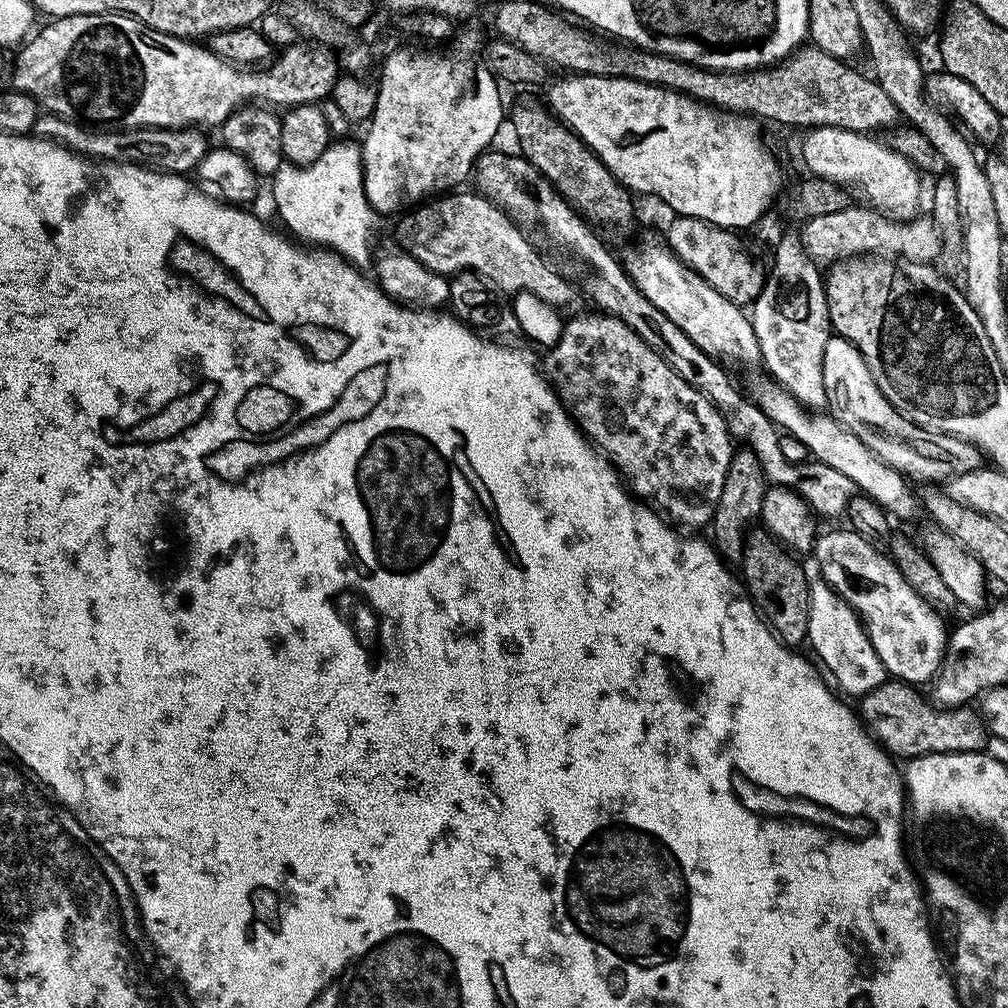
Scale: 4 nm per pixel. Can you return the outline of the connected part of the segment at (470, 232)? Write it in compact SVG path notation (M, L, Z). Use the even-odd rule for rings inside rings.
M464 190L429 199L405 211L397 219L401 220L396 224L395 243L441 276L451 278L457 272L477 272L501 293L529 291L559 310L570 307L578 297L577 285L559 276L536 253L535 246L519 232L517 221L487 195L460 191Z

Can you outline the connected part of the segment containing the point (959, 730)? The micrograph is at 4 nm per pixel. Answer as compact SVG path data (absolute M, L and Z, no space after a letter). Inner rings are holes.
M890 678L884 681L880 686L874 688L874 690L870 691L870 693L861 697L858 702L858 714L861 720L865 723L865 725L869 728L869 731L872 733L873 737L879 742L880 746L884 748L884 750L890 753L893 757L897 759L902 758L902 760L909 760L916 756L924 756L927 753L958 753L958 752L977 752L983 751L985 749L986 738L988 739L988 731L987 727L981 718L980 714L975 710L971 709L968 706L961 706L958 708L951 709L942 709L938 706L933 706L933 703L925 696L925 698L919 693L921 692L917 687L913 685L909 685L904 681L899 681L895 678Z

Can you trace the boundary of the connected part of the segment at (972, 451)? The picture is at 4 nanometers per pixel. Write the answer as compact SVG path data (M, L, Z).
M833 335L826 342L824 357L822 358L822 382L826 386L826 408L831 416L837 420L850 434L866 444L870 451L882 462L893 467L905 478L920 480L919 482L940 482L949 476L957 476L966 470L981 467L982 453L970 442L957 436L948 436L945 432L929 432L910 422L899 410L887 400L878 390L878 382L870 374L870 366L862 358L862 354L849 340Z

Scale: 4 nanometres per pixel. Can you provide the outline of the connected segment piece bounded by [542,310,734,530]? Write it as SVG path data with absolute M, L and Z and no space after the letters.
M591 311L585 316L574 317L572 321L569 319L564 325L557 344L549 347L543 353L545 356L544 360L542 356L542 371L548 383L555 388L561 404L567 408L568 415L575 420L577 428L592 441L593 445L603 455L609 457L612 463L616 465L617 472L626 481L633 497L639 498L643 503L655 508L657 512L663 514L669 521L675 522L681 529L700 530L696 528L702 527L703 524L704 527L711 525L712 515L718 506L718 498L722 498L722 486L726 482L726 470L730 466L734 451L734 437L726 426L724 415L711 404L708 395L701 392L699 388L695 388L690 382L686 382L686 378L682 378L682 374L674 371L656 349L647 344L630 326L626 326L626 322L622 322L606 312Z

